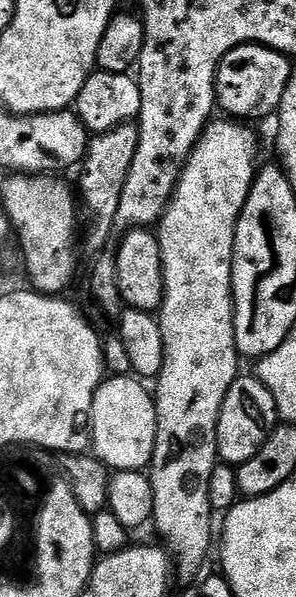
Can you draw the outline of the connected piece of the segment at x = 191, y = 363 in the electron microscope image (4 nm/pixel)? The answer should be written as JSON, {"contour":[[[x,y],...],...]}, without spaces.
{"contour":[[[214,120],[207,125],[202,132],[202,138],[194,151],[190,153],[190,159],[186,162],[186,169],[182,171],[178,187],[174,189],[174,197],[170,199],[170,204],[166,208],[156,226],[158,243],[162,249],[162,279],[166,282],[166,295],[162,297],[160,307],[160,321],[162,323],[162,335],[164,336],[164,350],[166,352],[166,362],[162,365],[162,373],[156,379],[156,405],[158,407],[158,445],[157,453],[153,460],[153,469],[157,469],[156,476],[153,475],[154,484],[154,516],[153,525],[158,525],[158,530],[162,533],[161,541],[170,544],[169,549],[175,555],[179,554],[183,558],[182,566],[188,573],[194,574],[198,566],[194,562],[202,562],[206,558],[206,553],[212,550],[212,544],[206,540],[206,530],[212,526],[210,519],[210,480],[214,474],[216,464],[219,463],[218,457],[218,424],[219,414],[222,411],[222,401],[229,388],[239,377],[241,357],[236,344],[236,332],[234,331],[234,281],[232,280],[232,270],[234,268],[234,241],[236,240],[236,224],[242,215],[250,189],[254,183],[254,175],[258,162],[258,138],[246,126],[241,126],[241,121],[226,120],[230,122],[218,122]]]}

